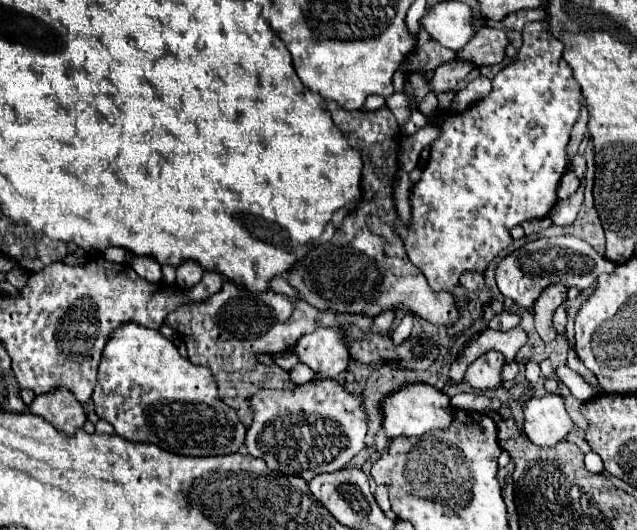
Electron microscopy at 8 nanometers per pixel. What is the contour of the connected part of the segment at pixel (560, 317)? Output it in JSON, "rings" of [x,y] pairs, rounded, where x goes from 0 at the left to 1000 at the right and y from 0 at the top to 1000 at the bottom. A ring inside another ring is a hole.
{"rings":[[[882,572],[871,587],[868,594],[868,613],[876,630],[889,628],[889,611],[890,611],[890,589],[887,587],[890,577],[887,572]]]}

